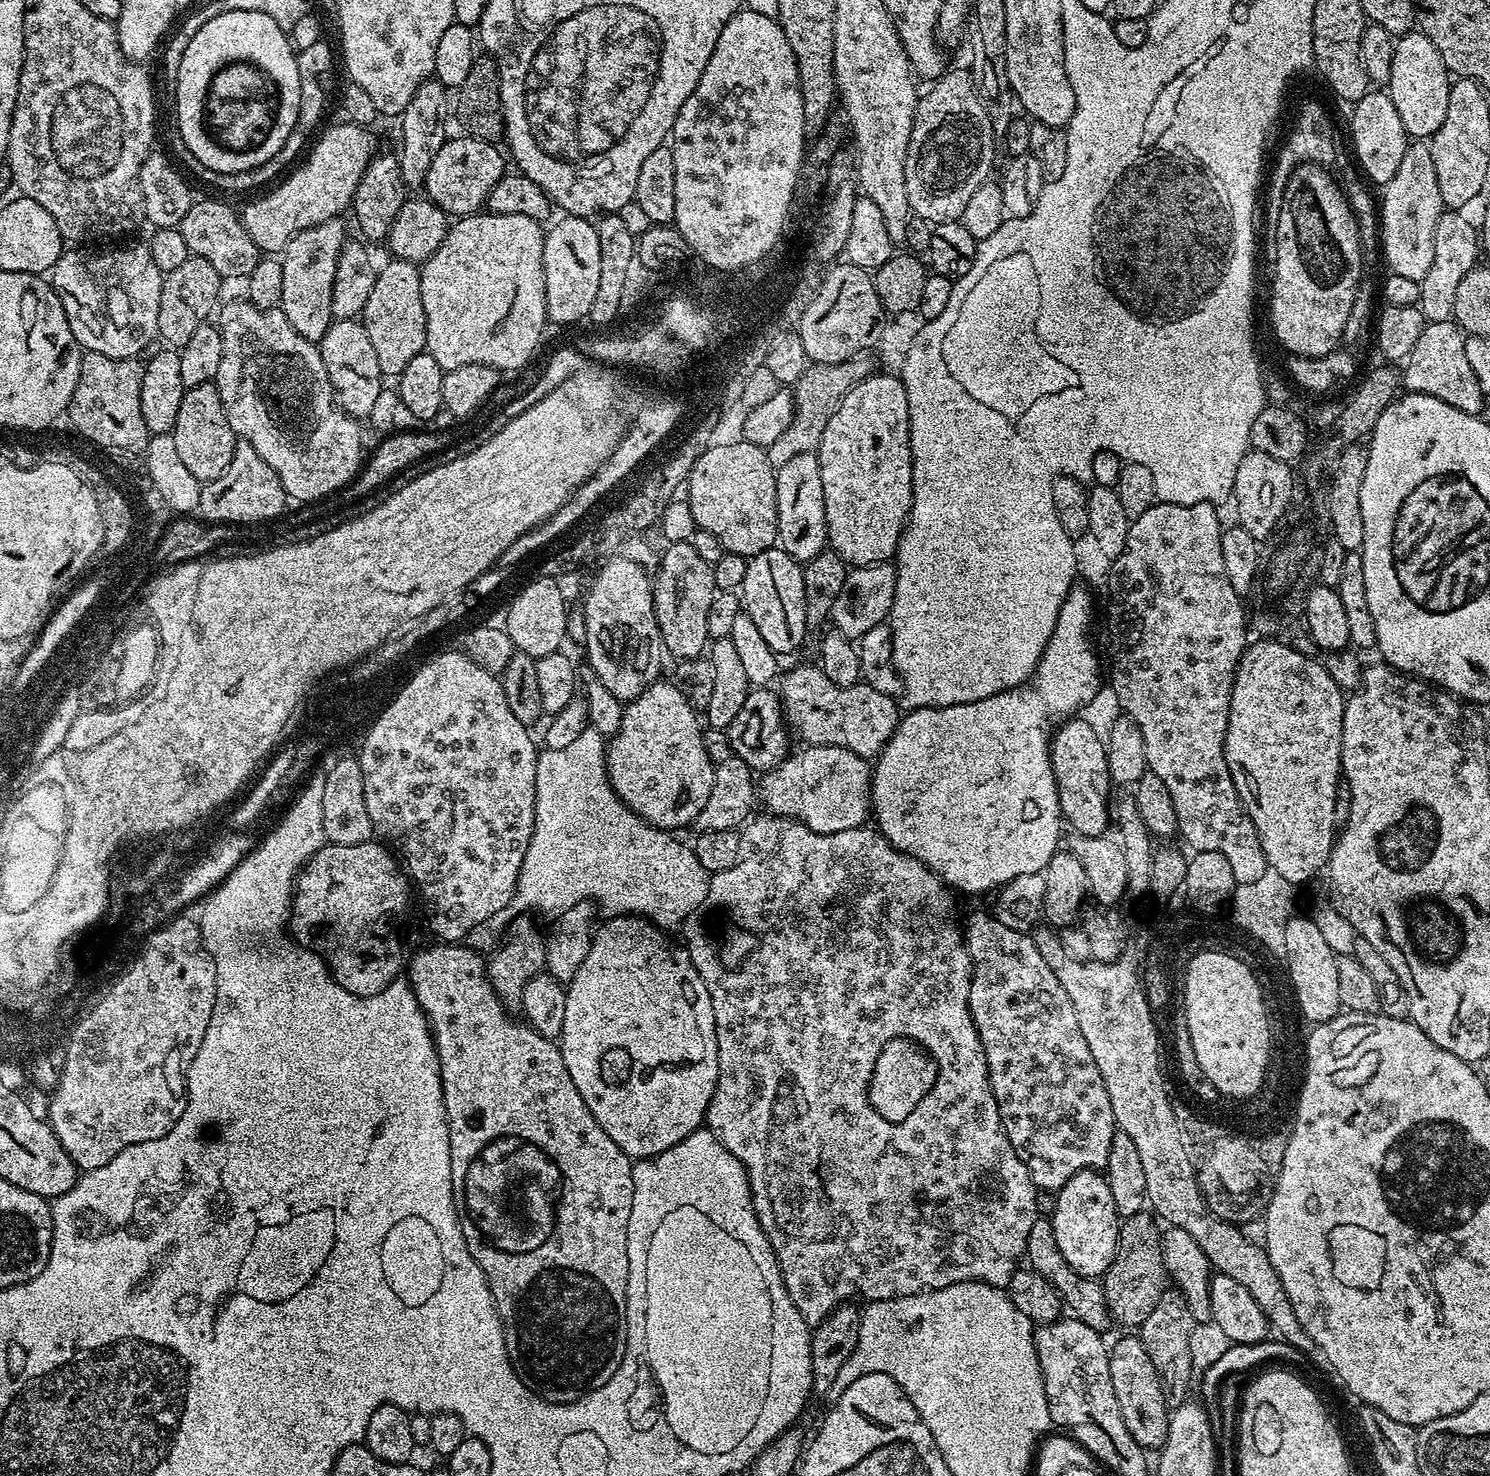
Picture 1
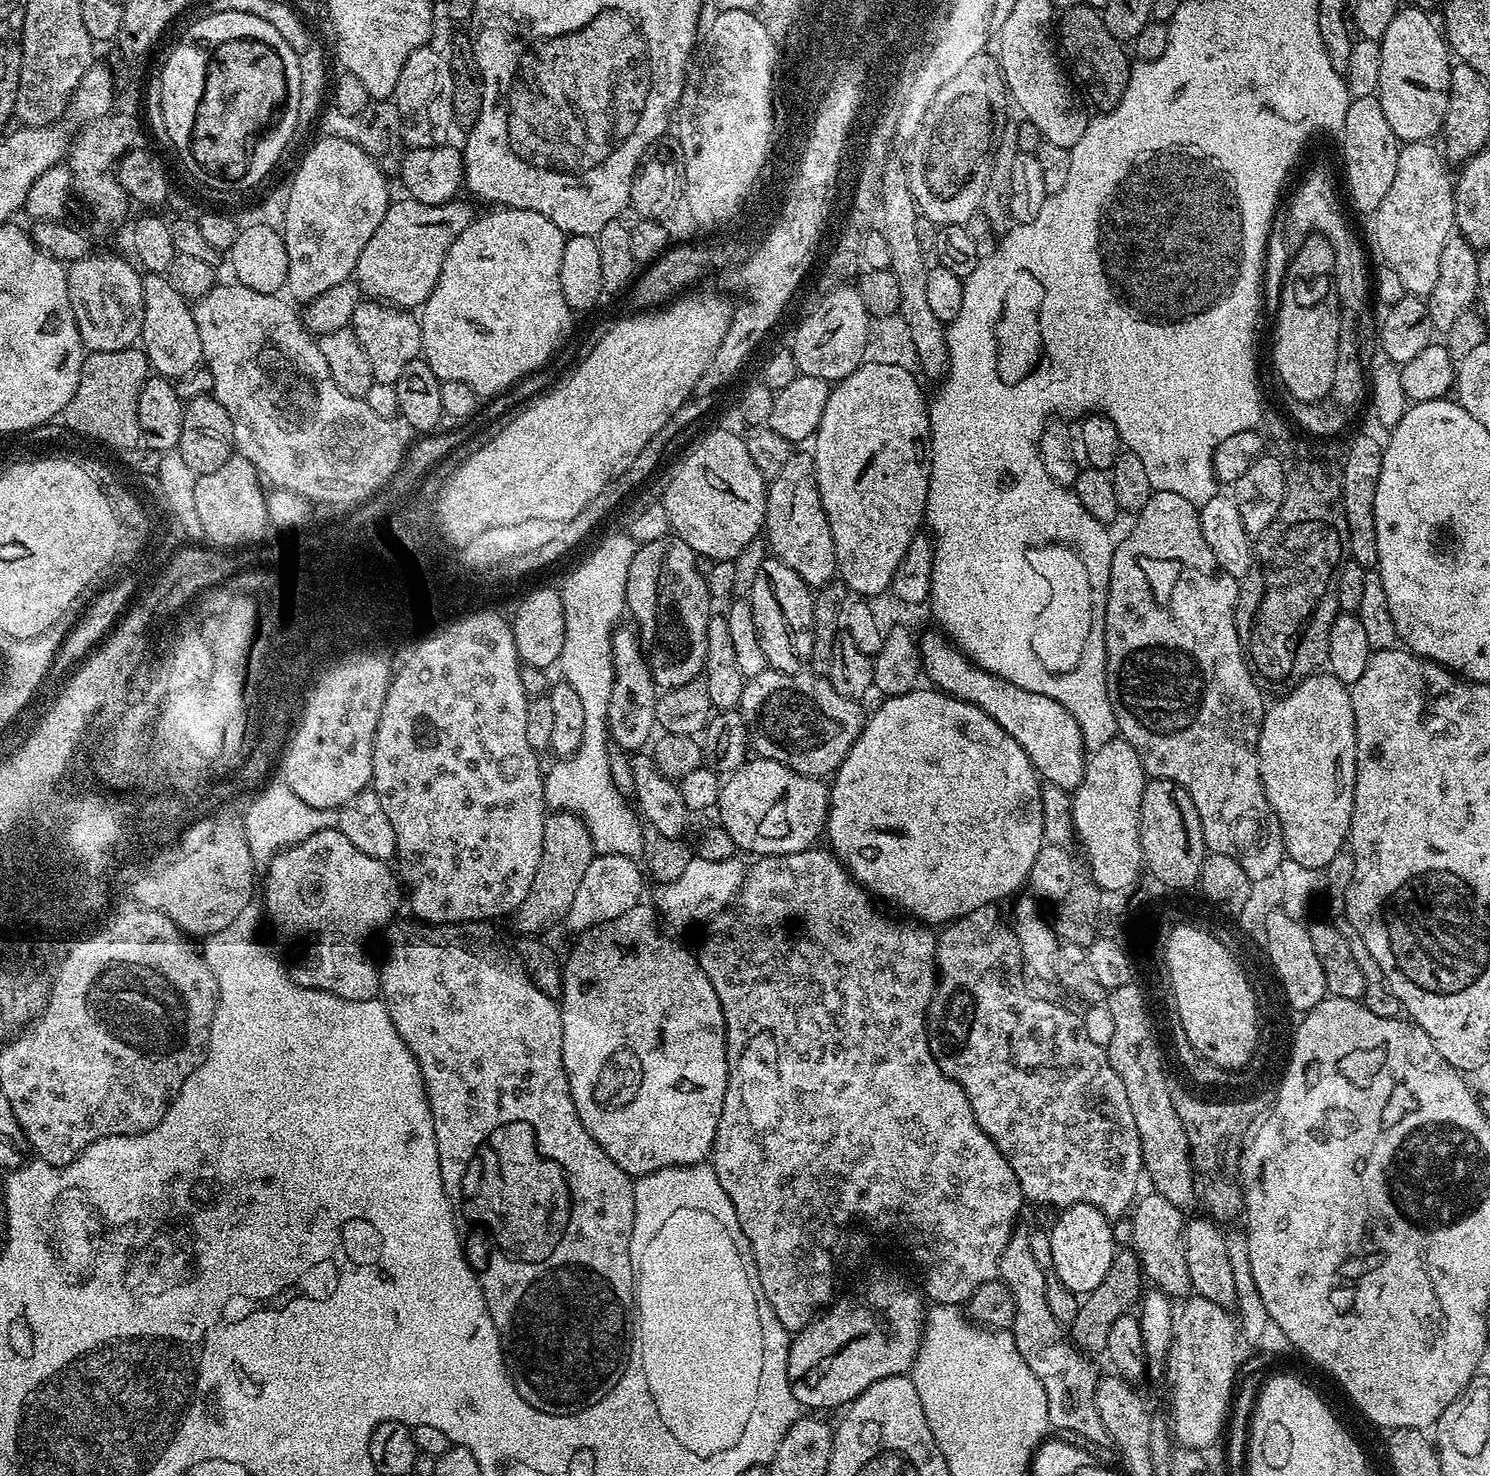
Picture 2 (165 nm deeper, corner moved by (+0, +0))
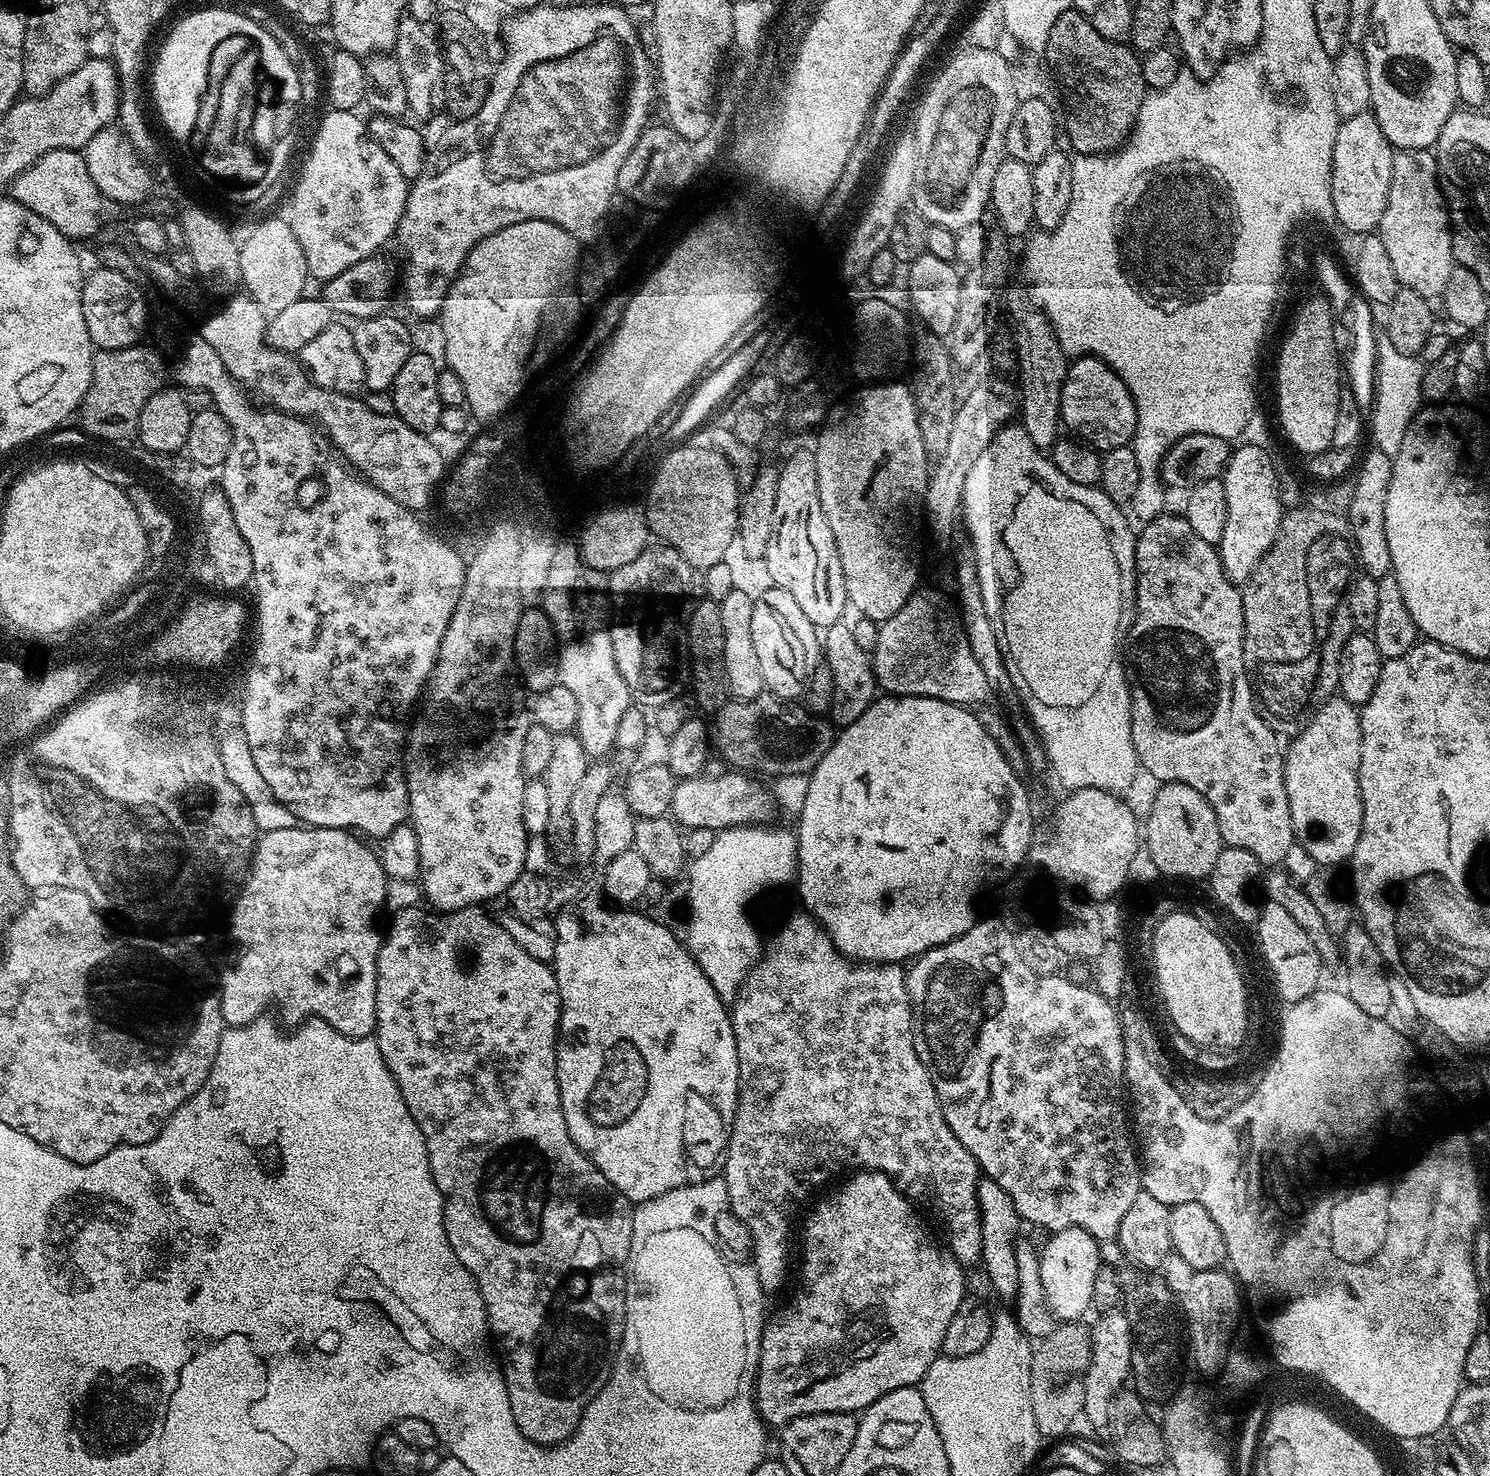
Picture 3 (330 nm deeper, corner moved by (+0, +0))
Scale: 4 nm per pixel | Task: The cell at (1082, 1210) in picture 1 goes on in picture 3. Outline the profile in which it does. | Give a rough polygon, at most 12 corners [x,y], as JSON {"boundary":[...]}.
{"boundary":[[1053,1232],[1040,1252],[1050,1310],[1079,1321],[1092,1308],[1101,1241]]}

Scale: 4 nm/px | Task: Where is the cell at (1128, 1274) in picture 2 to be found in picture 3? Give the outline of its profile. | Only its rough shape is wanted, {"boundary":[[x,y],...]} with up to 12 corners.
{"boundary":[[1060,1322],[1032,1349],[1030,1406],[1041,1437],[1084,1410],[1092,1330]]}

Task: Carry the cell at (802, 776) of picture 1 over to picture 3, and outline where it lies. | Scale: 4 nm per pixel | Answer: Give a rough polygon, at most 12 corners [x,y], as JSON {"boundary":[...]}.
{"boundary":[[740,770],[677,783],[681,829],[764,826],[774,797]]}

